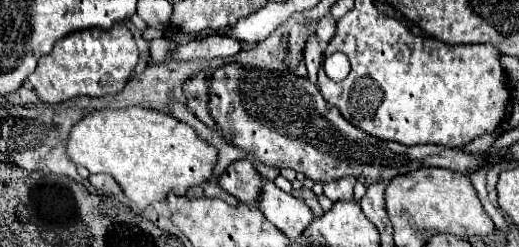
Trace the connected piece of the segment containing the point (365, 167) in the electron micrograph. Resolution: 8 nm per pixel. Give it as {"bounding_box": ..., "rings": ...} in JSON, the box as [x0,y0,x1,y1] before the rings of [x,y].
{"bounding_box":[209,63,487,183],"rings":[[[227,63],[209,77],[209,113],[215,119],[223,139],[245,149],[255,163],[271,167],[289,167],[313,181],[333,181],[345,175],[369,177],[371,181],[389,183],[397,175],[423,167],[445,167],[469,173],[485,163],[487,153],[467,155],[461,149],[441,145],[399,145],[381,141],[351,125],[339,109],[329,107],[315,83],[297,77],[291,71],[267,71]]]}

